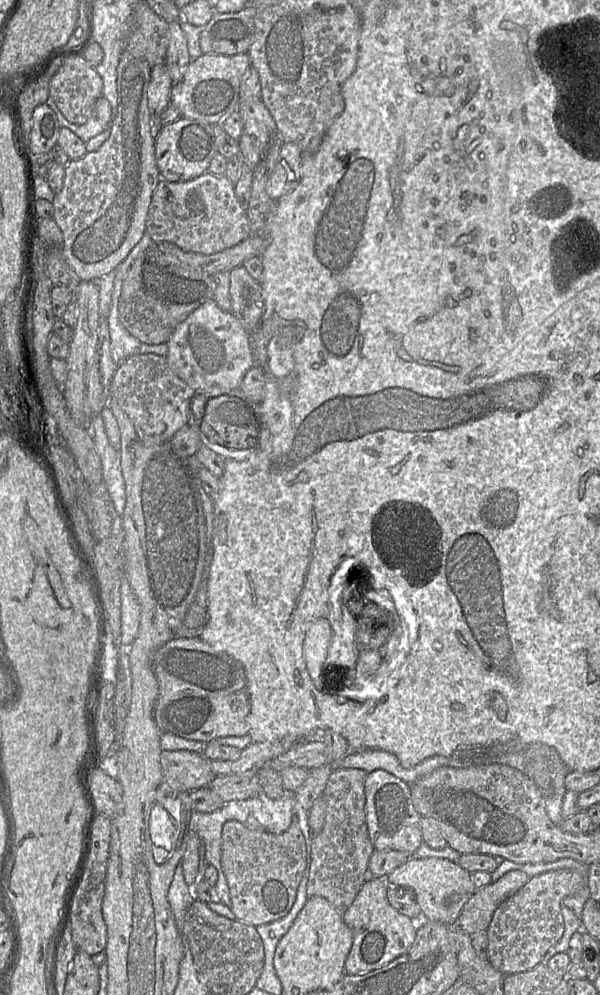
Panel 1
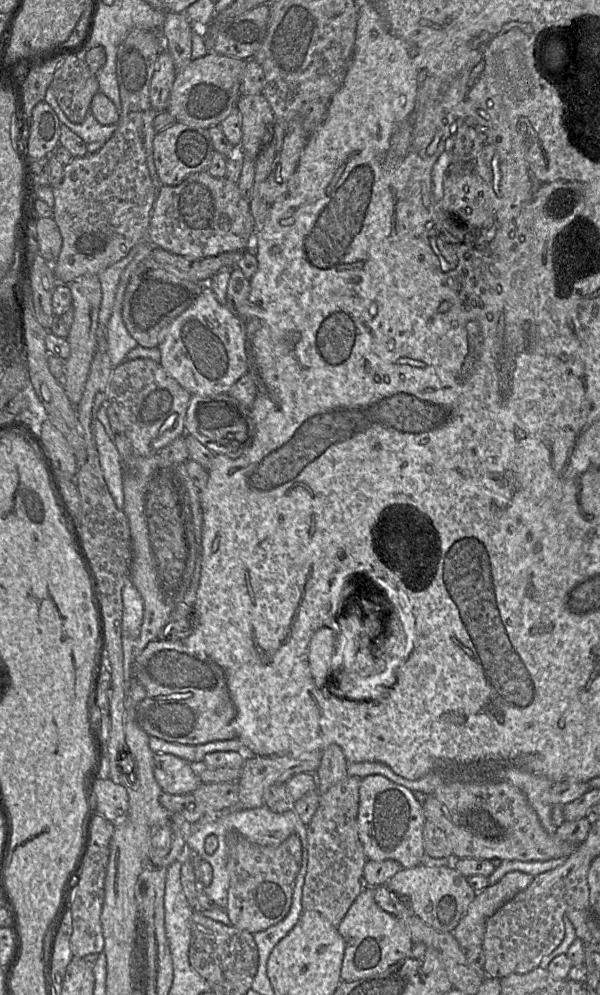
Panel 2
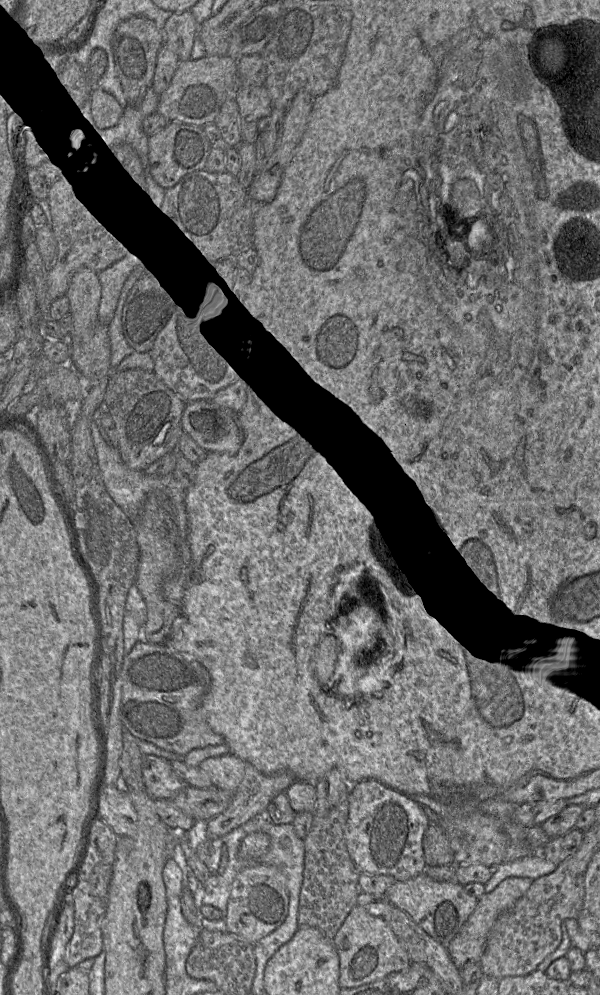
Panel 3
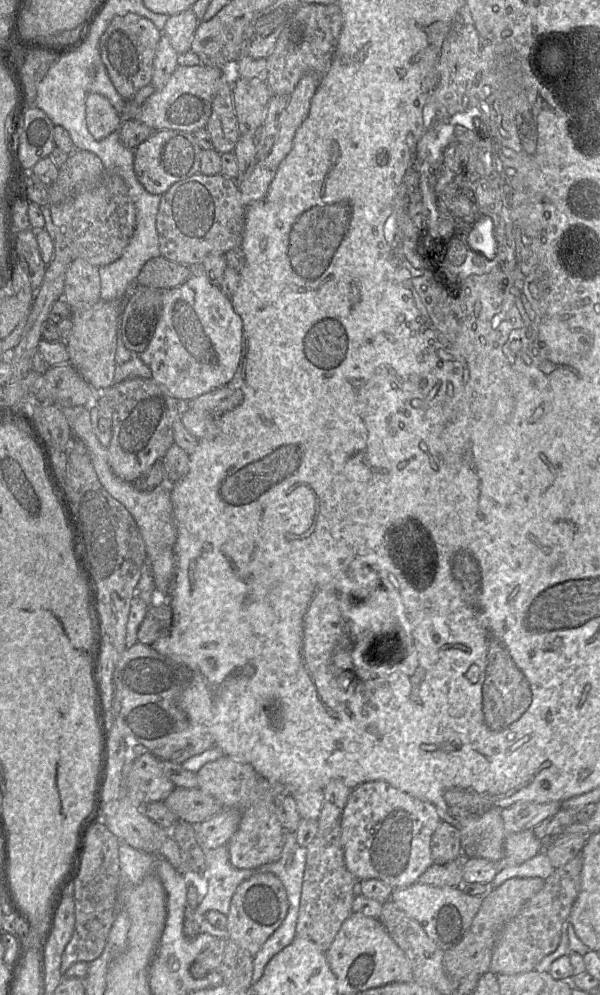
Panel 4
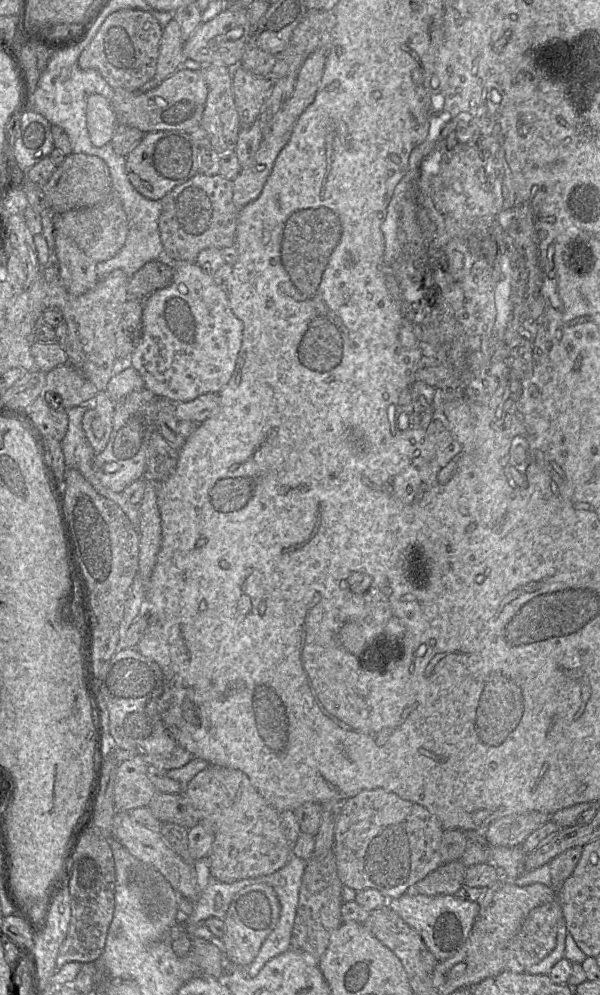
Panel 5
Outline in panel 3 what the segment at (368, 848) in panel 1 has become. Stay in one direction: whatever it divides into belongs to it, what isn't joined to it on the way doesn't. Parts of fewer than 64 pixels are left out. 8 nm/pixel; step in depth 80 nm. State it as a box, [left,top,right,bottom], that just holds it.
[298,796,360,939]

